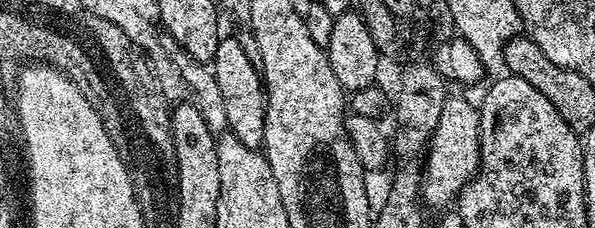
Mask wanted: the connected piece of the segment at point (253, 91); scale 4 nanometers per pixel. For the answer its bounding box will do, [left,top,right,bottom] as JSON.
[209,35,267,149]

